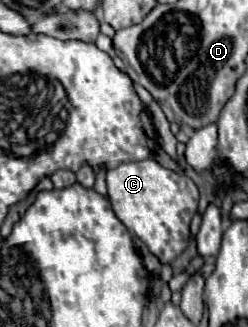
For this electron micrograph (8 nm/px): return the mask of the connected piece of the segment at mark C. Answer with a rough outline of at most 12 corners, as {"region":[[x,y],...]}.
{"region":[[155,158],[107,170],[117,218],[161,264],[189,246],[199,190]]}

